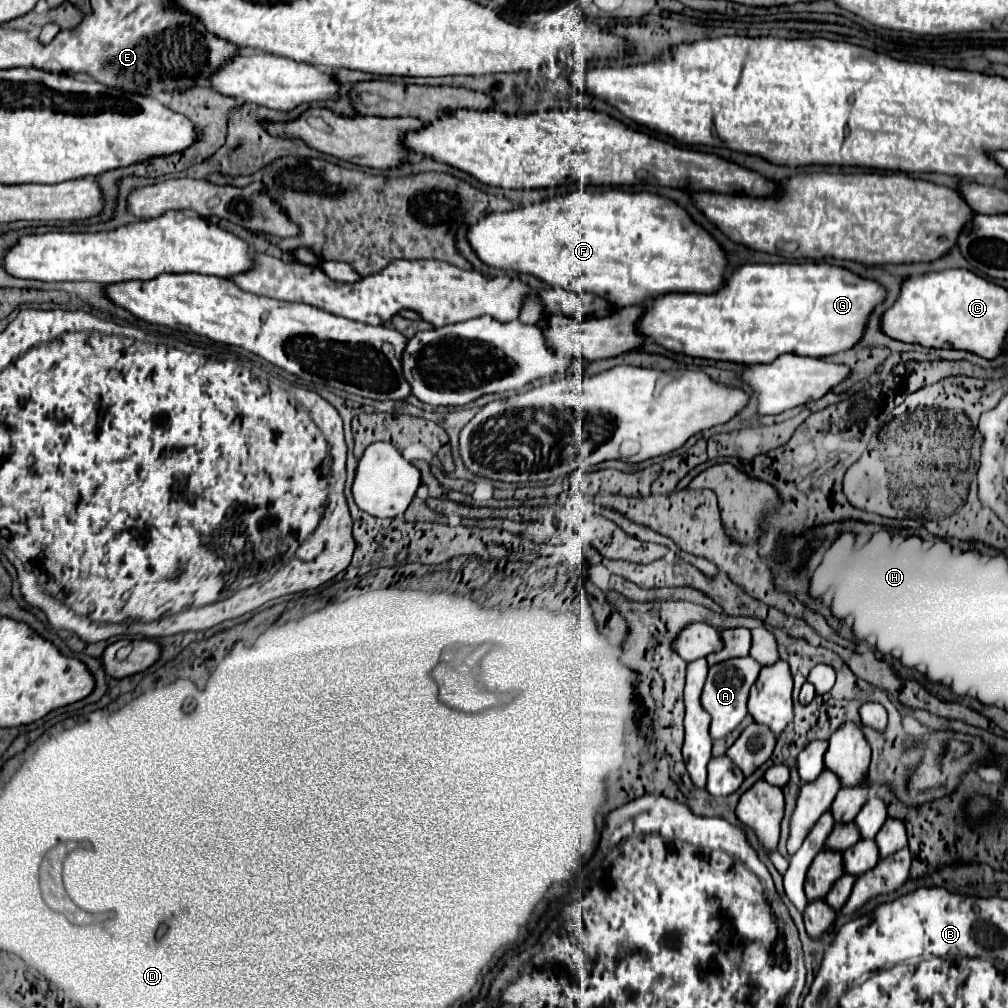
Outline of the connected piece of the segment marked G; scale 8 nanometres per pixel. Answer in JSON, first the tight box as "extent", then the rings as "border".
{"extent":[638,264,886,364],"border":[[[746,264],[732,272],[722,290],[714,294],[666,294],[648,304],[638,330],[666,350],[698,358],[740,364],[770,364],[780,354],[824,358],[850,350],[864,336],[872,310],[884,302],[886,288],[848,268],[830,264]]]}

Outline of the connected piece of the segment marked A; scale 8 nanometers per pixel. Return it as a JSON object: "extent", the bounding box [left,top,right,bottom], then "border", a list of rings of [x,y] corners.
{"extent":[702,656,762,740],"border":[[[744,656],[744,658],[732,658],[726,662],[720,662],[708,670],[708,680],[706,680],[706,686],[702,692],[702,706],[712,716],[710,736],[714,740],[730,734],[748,714],[748,710],[746,710],[748,690],[756,682],[760,668],[762,666],[756,660],[752,660],[750,656]]]}

